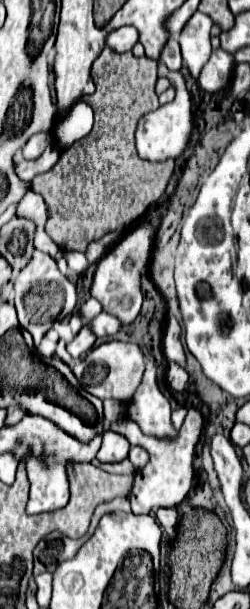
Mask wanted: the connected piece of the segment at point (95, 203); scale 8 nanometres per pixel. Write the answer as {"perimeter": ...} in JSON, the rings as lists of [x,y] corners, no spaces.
{"perimeter":[[[104,49],[100,57],[92,63],[92,79],[96,83],[96,93],[90,99],[90,105],[94,109],[94,127],[88,133],[88,137],[76,141],[72,147],[62,149],[58,163],[34,177],[32,181],[32,191],[40,193],[44,201],[48,203],[48,223],[46,223],[46,233],[52,237],[52,241],[66,251],[86,251],[90,241],[96,241],[104,237],[106,233],[124,229],[138,221],[146,209],[156,203],[164,191],[166,185],[172,177],[174,171],[174,161],[144,161],[136,153],[134,145],[134,131],[140,115],[154,111],[158,107],[158,95],[154,93],[154,83],[158,77],[158,63],[148,57],[134,57],[130,51],[128,53],[114,53],[110,49]]]}

